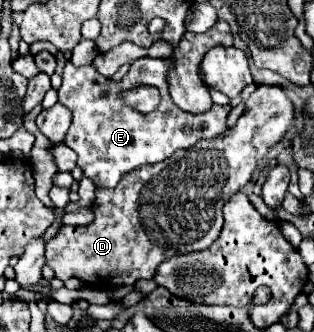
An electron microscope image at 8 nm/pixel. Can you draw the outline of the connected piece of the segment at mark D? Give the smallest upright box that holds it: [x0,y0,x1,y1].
[45,86,293,288]

